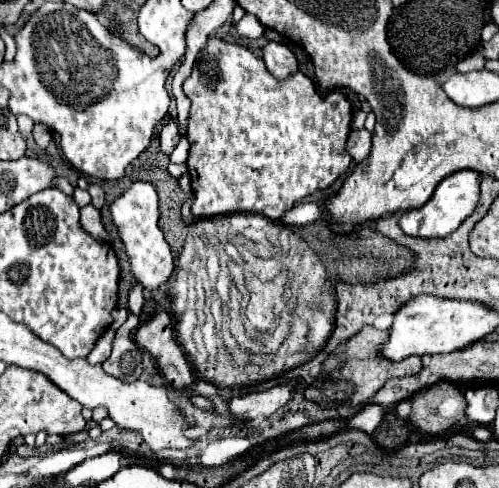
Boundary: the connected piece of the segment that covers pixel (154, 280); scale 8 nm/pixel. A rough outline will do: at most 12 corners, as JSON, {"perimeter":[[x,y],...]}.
{"perimeter":[[133,183],[113,223],[133,277],[153,291],[173,271],[157,191]]}

